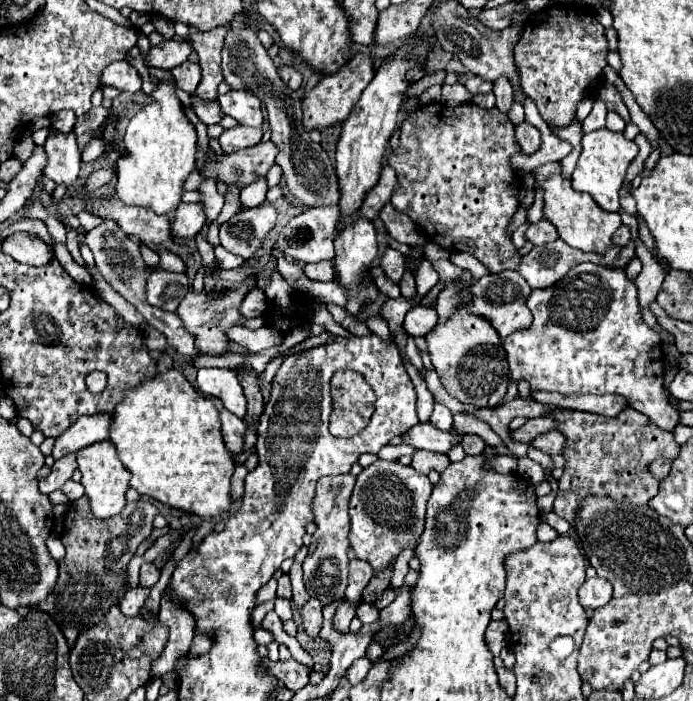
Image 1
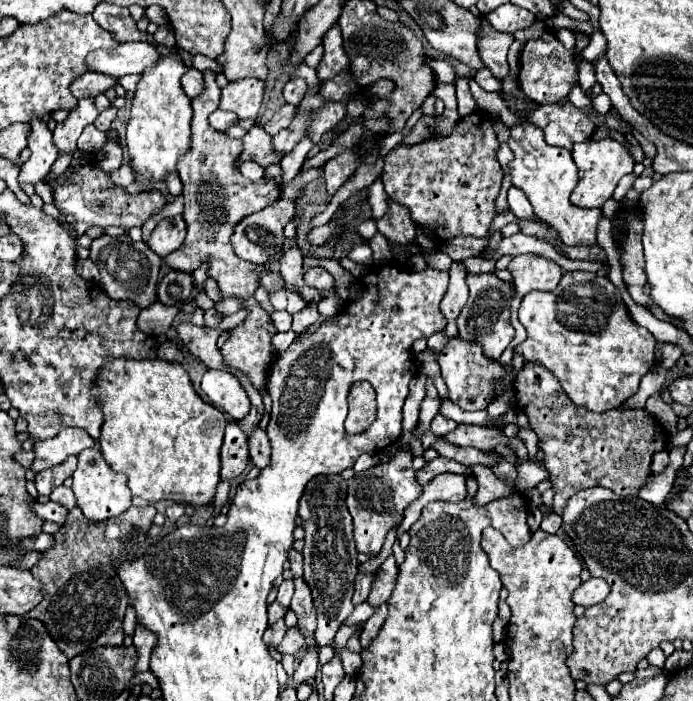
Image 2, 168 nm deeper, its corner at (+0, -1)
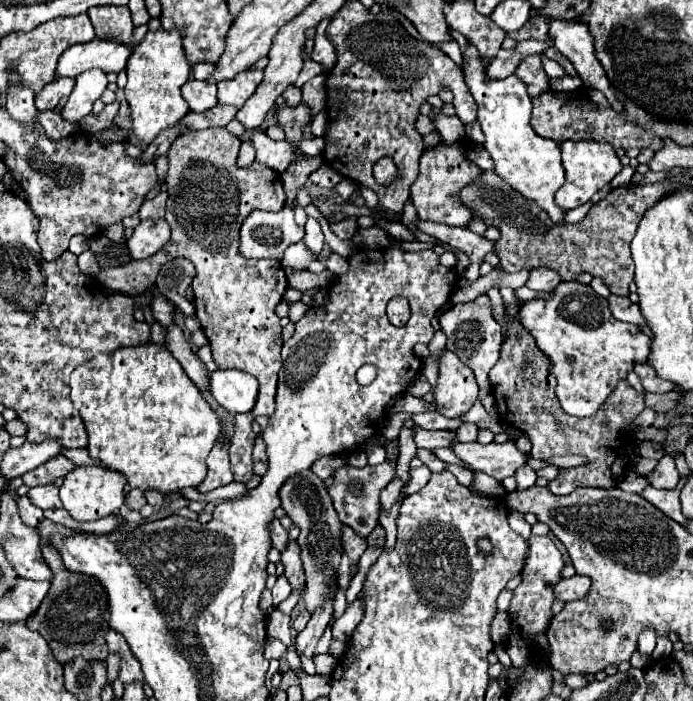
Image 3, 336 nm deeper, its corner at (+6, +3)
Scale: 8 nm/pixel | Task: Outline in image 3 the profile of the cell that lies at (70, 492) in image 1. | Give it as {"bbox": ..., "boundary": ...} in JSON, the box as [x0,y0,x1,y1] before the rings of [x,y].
{"bbox":[27,484,61,510],"boundary":[[[47,484],[47,486],[37,486],[37,488],[29,488],[27,492],[31,504],[35,504],[41,510],[47,508],[61,508],[61,500],[59,500],[59,490],[55,484]]]}

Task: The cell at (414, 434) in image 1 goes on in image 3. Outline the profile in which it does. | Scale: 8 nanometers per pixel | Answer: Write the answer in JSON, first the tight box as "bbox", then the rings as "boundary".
{"bbox":[453,440,529,482],"boundary":[[[509,440],[505,444],[455,444],[453,452],[467,462],[475,472],[485,472],[487,476],[501,482],[507,476],[515,476],[515,472],[527,464],[529,454],[519,452],[515,442]]]}

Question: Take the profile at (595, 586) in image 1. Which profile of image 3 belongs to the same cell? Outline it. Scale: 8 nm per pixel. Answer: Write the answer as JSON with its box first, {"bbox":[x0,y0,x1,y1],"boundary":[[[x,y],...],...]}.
{"bbox":[553,574,591,602],"boundary":[[[575,574],[571,578],[563,578],[561,584],[555,584],[553,594],[557,600],[563,600],[563,602],[581,600],[589,592],[589,586],[591,586],[591,580],[587,576]]]}

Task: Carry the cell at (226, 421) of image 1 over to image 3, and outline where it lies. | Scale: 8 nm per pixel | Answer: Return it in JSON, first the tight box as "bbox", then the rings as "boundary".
{"bbox":[197,442,233,494],"boundary":[[[217,442],[207,458],[207,476],[197,486],[197,490],[205,494],[205,492],[211,492],[229,482],[233,482],[233,474],[229,468],[229,446]]]}

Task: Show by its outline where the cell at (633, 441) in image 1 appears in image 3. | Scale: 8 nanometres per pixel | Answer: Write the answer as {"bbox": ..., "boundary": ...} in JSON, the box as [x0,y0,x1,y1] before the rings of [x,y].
{"bbox":[489,314,643,494],"boundary":[[[519,314],[515,320],[507,320],[507,338],[501,346],[501,358],[489,372],[489,382],[493,386],[493,396],[497,402],[497,412],[503,422],[513,424],[517,430],[529,436],[533,442],[533,458],[551,458],[563,454],[581,454],[589,464],[581,468],[561,470],[561,476],[553,480],[547,488],[553,494],[571,494],[575,488],[593,486],[593,488],[613,488],[619,484],[619,478],[625,472],[629,462],[627,446],[631,440],[621,440],[621,428],[643,412],[643,396],[621,380],[617,388],[609,394],[605,404],[589,418],[575,418],[561,412],[555,396],[555,376],[549,372],[549,358],[537,348],[533,336],[523,328]]]}

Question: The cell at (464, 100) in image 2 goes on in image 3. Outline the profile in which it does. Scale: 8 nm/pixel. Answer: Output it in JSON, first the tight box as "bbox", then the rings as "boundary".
{"bbox":[437,38,461,66],"boundary":[[[451,38],[451,42],[447,40],[447,42],[437,44],[437,48],[443,50],[443,52],[453,60],[453,62],[457,62],[457,66],[461,66],[461,50],[459,50],[459,44],[457,44],[455,38]]]}

